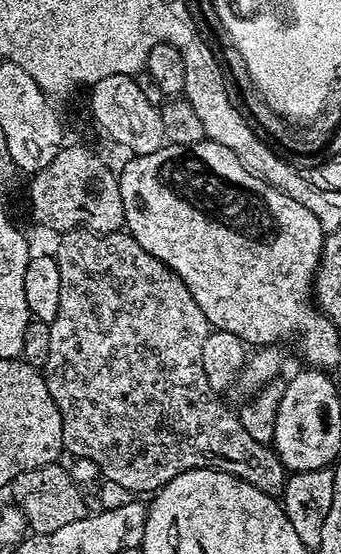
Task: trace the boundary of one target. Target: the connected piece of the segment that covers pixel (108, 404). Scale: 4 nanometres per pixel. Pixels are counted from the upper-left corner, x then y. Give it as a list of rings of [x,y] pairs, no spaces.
[[[85,229],[63,232],[59,236],[60,244],[54,248],[58,273],[62,273],[62,294],[58,297],[58,317],[48,324],[50,329],[50,357],[46,357],[46,365],[42,369],[46,389],[50,389],[50,397],[54,405],[58,405],[62,417],[62,441],[64,451],[67,454],[77,455],[80,459],[89,459],[103,478],[122,485],[123,488],[139,493],[148,491],[155,493],[161,487],[165,487],[178,473],[186,473],[190,469],[199,467],[212,467],[215,471],[225,471],[258,489],[262,493],[273,497],[283,496],[284,485],[288,482],[289,472],[285,471],[275,450],[269,444],[262,441],[254,441],[250,433],[242,425],[239,414],[231,411],[223,403],[221,392],[212,388],[206,377],[206,369],[202,369],[202,347],[206,345],[206,337],[210,330],[210,324],[206,313],[198,309],[198,301],[186,289],[182,277],[174,273],[158,257],[146,253],[138,241],[129,235],[127,230],[108,232],[105,235],[96,234]]]

